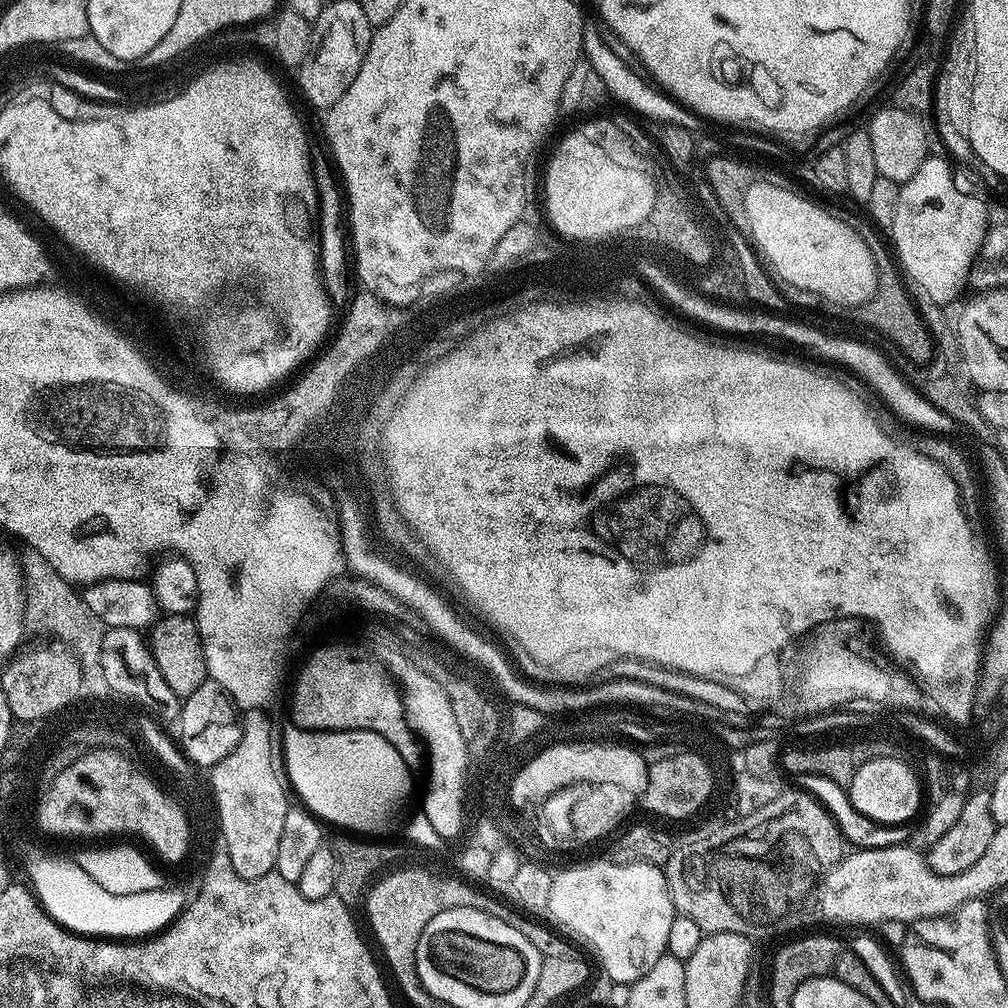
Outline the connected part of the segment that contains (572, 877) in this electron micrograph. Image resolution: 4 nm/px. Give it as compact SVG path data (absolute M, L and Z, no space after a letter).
M594 862L593 868L565 866L560 873L556 872L552 877L546 912L561 924L559 927L565 933L573 932L574 935L581 936L596 951L605 974L609 976L608 980L613 984L632 985L668 951L670 922L674 909L664 873L655 864Z

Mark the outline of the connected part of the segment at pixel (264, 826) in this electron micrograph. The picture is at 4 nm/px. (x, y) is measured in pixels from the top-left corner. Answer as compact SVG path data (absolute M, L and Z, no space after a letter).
M249 708L243 713L240 741L222 762L218 762L210 770L210 781L218 798L218 814L222 818L226 846L232 852L235 868L240 868L244 876L253 880L262 878L267 872L273 871L278 858L278 841L282 839L282 825L286 818L286 810L290 807L290 785L288 774L284 767L284 746L281 733L276 732L267 711L259 708Z

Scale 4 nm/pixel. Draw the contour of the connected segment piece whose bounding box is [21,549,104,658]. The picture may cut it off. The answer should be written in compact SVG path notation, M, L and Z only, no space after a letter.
M27 549L21 555L21 575L24 582L24 608L23 622L29 630L38 630L56 634L58 639L74 632L73 643L82 658L96 658L100 649L100 639L104 628L95 615L87 608L87 605L78 597L71 585L53 570L46 558L37 551Z

